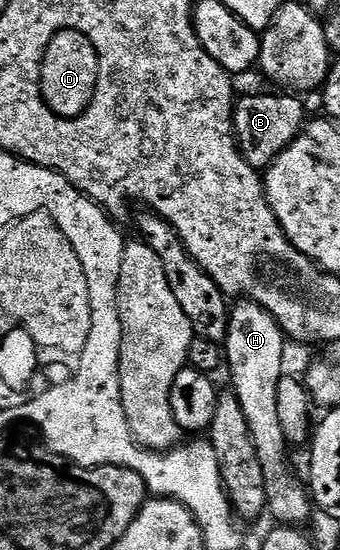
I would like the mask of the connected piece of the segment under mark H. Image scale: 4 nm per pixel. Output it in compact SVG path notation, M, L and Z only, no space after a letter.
M244 300L231 307L228 334L224 337L222 349L227 365L232 365L231 389L238 396L238 404L242 404L242 412L246 412L246 424L250 424L249 436L254 440L254 448L266 476L266 510L269 515L272 513L277 518L277 523L300 528L314 514L314 503L309 491L302 482L300 487L299 480L288 467L290 443L286 440L282 424L278 420L278 380L286 374L284 342L286 343L284 331L258 303Z

